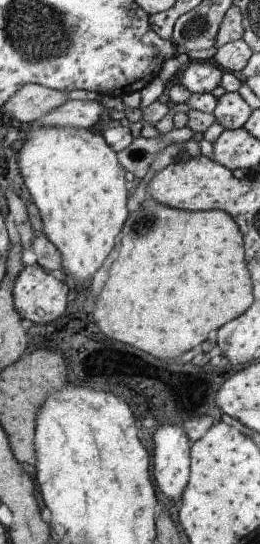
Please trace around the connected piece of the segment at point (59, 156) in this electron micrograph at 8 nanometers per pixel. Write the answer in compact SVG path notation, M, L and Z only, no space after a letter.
M32 124L30 133L20 149L19 170L30 195L31 202L38 207L44 225L45 236L61 253L65 273L78 283L90 281L98 269L107 266L110 251L116 245L116 233L122 231L127 222L126 179L124 168L118 161L117 152L102 139L102 135L92 133L93 129L80 127L44 127Z

